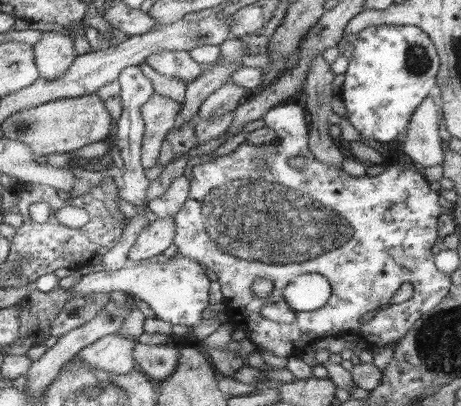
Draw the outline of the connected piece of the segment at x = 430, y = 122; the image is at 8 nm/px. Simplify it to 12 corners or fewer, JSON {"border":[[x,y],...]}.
{"border":[[427,97],[400,148],[421,169],[441,165],[440,111]]}

